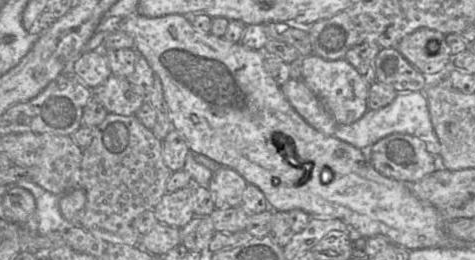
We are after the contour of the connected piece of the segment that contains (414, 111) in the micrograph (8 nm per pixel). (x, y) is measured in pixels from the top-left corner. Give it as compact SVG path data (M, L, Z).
M424 92L398 93L389 105L378 110L369 109L356 122L337 126L334 136L368 153L368 149L377 141L395 133L416 136L427 144L427 149L432 155L439 155L440 145L431 123L427 98Z

